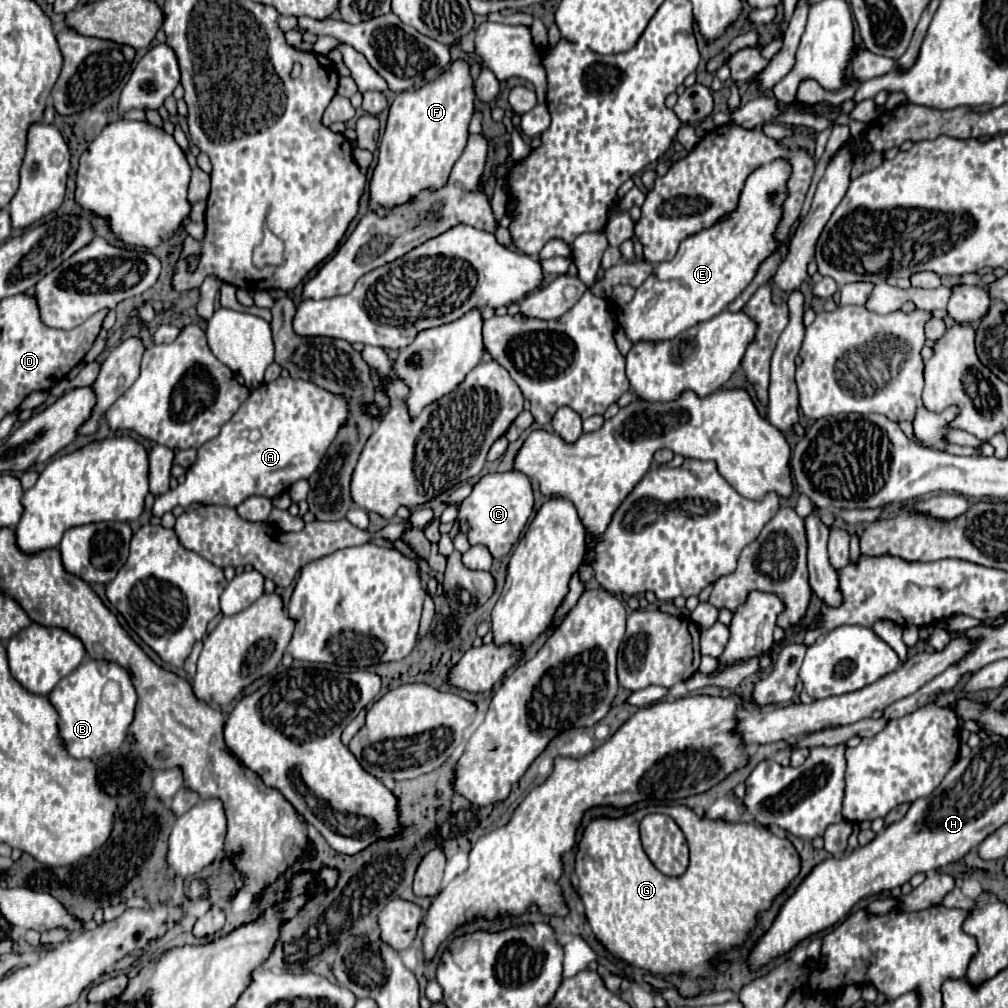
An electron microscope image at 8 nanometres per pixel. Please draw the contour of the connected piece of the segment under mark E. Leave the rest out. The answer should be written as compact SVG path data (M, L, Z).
M784 159L758 167L746 179L738 209L732 215L724 217L714 227L684 239L672 261L654 267L646 283L636 289L634 299L618 309L618 323L632 343L674 339L688 327L724 311L726 305L748 287L758 265L778 247L774 231L782 217L780 205L786 197L788 177L790 165Z

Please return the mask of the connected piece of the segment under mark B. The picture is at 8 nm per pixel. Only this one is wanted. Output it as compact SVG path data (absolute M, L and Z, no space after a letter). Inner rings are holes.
M86 659L78 669L74 669L70 675L66 675L50 693L48 693L50 705L60 715L60 729L58 735L62 737L64 749L68 755L76 759L98 759L106 753L116 751L126 737L128 725L134 719L134 707L136 707L136 691L132 687L130 675L126 669L122 669L116 663L108 661L96 661ZM108 681L116 681L120 685L122 697L116 699L116 703L104 703L102 699L102 687Z

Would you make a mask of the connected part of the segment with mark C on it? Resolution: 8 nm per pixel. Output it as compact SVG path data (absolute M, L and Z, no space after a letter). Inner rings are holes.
M518 471L504 473L488 473L480 477L480 481L472 487L472 493L458 507L458 525L460 533L464 533L470 545L488 547L494 559L510 553L514 543L520 539L530 515L534 509L534 495L530 487L530 479Z

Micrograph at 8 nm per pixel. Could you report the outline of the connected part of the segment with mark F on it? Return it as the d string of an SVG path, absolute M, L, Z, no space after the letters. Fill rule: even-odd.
M454 61L446 73L422 85L418 91L398 93L390 105L386 131L378 145L378 163L370 179L370 205L384 207L390 211L396 205L404 205L406 201L410 201L410 197L416 197L424 189L434 191L446 185L452 165L458 161L458 157L466 147L472 113L474 113L474 83L466 61Z

